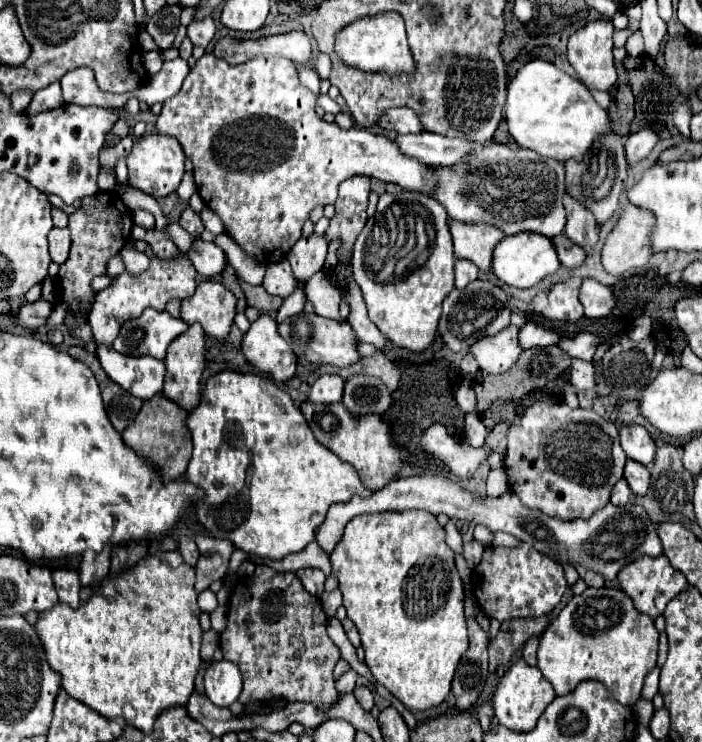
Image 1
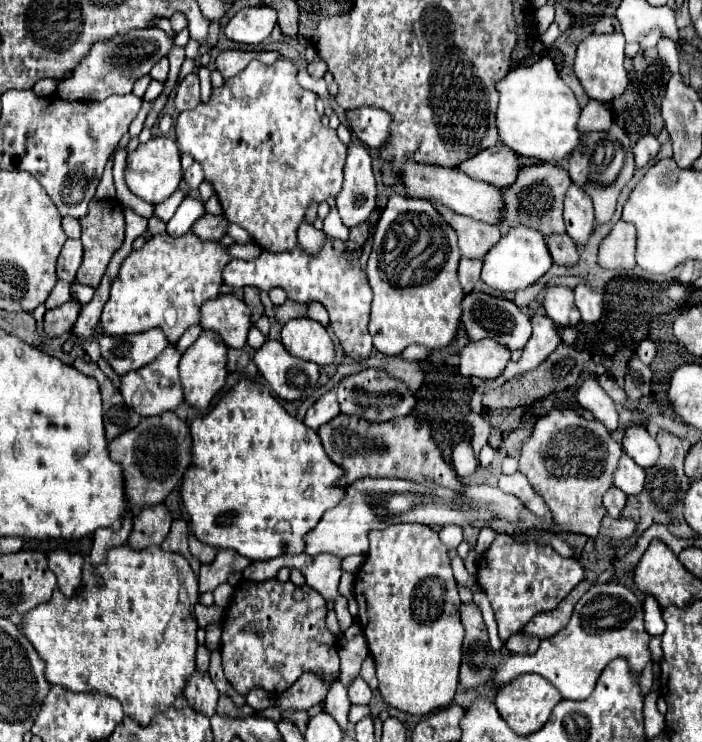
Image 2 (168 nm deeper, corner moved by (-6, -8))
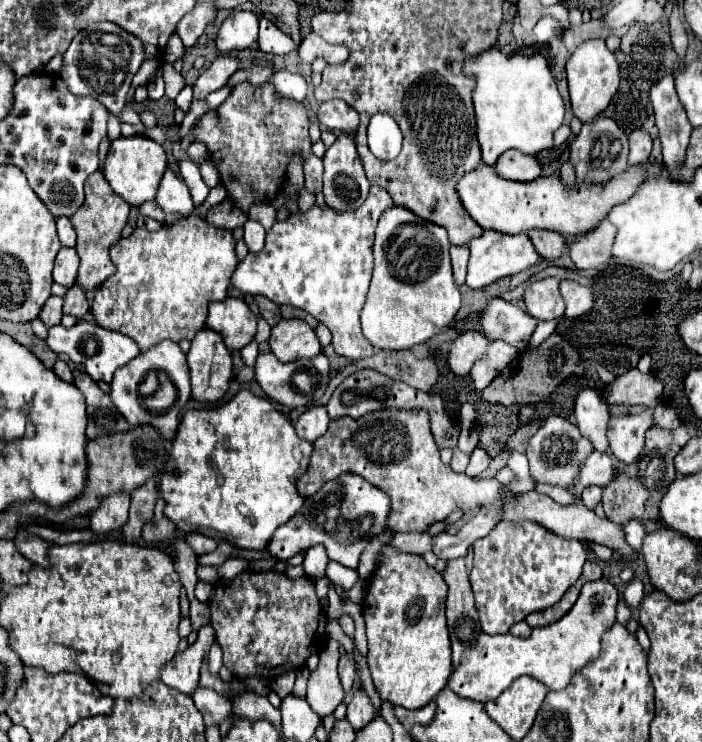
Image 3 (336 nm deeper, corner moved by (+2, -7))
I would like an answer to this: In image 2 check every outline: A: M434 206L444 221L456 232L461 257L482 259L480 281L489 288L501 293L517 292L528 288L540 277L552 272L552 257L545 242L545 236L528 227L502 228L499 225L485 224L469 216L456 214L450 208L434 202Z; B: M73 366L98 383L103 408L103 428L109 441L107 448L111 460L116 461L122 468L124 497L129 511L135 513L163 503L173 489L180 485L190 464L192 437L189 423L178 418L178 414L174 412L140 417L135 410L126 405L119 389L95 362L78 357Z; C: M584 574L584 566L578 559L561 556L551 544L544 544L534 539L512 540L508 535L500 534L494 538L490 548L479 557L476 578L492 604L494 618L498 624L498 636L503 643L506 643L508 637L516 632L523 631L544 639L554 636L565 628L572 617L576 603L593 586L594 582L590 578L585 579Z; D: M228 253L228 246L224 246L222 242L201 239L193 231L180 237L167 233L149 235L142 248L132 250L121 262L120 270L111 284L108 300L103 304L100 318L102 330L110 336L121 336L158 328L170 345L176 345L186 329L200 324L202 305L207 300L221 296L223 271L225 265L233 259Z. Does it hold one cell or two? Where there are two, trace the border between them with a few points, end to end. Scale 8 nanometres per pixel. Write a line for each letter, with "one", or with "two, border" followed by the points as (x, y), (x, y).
A: two, border (502, 228), (500, 237), (489, 248), (482, 259)
B: two, border (141, 417), (133, 427), (119, 433), (109, 441)
C: two, border (584, 579), (550, 610), (535, 615), (524, 626), (523, 630)
D: one

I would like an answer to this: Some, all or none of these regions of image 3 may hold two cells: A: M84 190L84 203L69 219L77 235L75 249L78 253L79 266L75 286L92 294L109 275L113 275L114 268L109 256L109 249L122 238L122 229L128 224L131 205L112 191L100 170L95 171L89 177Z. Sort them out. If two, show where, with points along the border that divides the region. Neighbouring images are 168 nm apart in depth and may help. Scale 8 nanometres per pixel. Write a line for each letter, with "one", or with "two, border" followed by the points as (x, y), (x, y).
A: one

